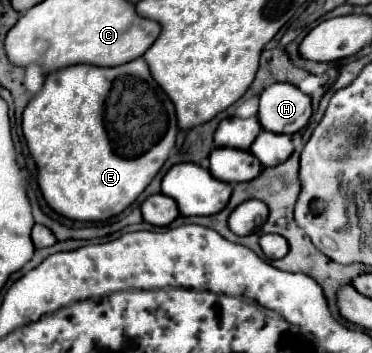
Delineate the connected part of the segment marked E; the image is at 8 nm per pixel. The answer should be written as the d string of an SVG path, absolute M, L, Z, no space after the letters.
M142 58L116 68L76 64L50 72L44 88L22 114L22 130L38 166L38 186L46 204L60 216L78 222L102 222L124 212L160 172L178 134L174 104L154 82Z

